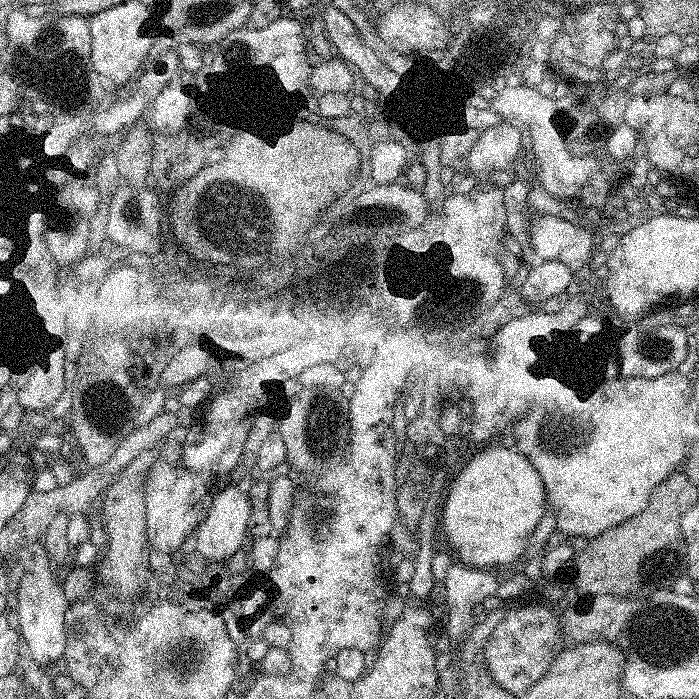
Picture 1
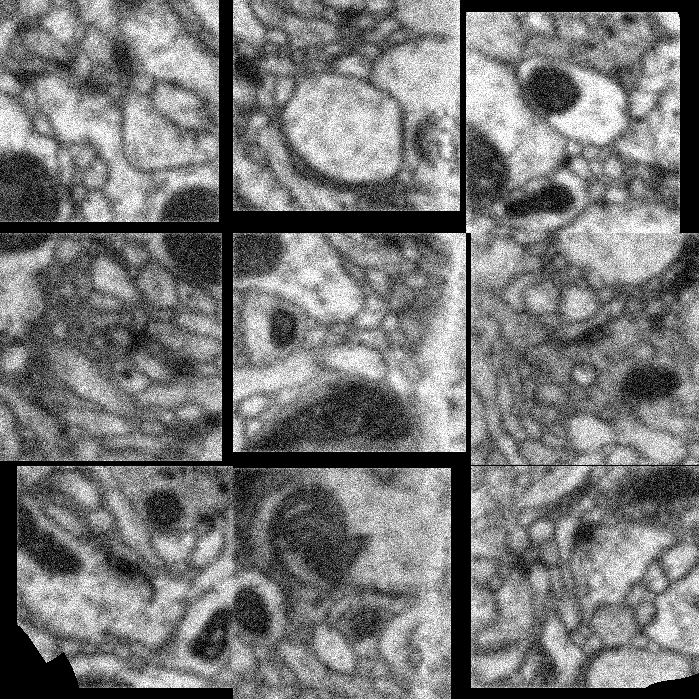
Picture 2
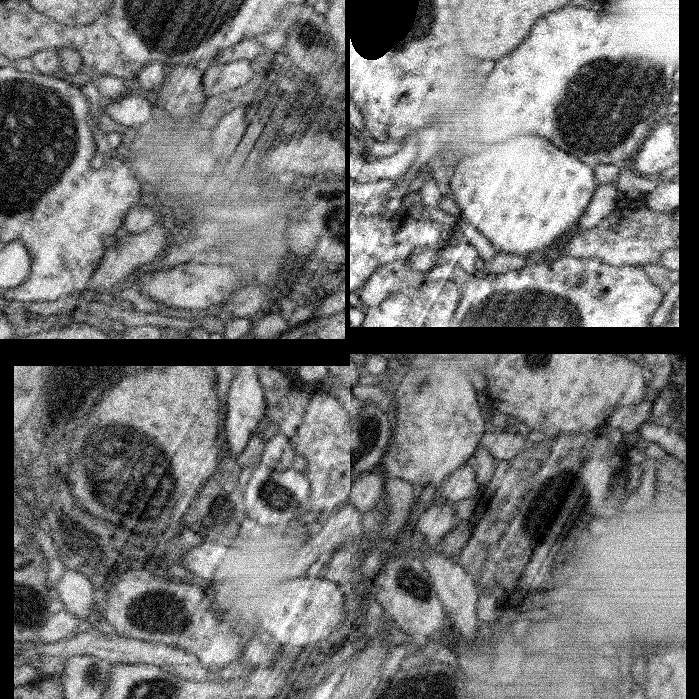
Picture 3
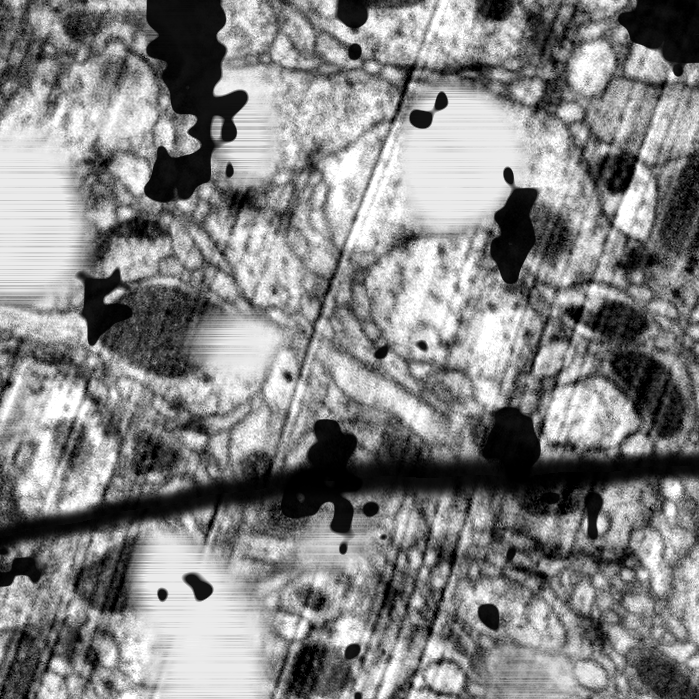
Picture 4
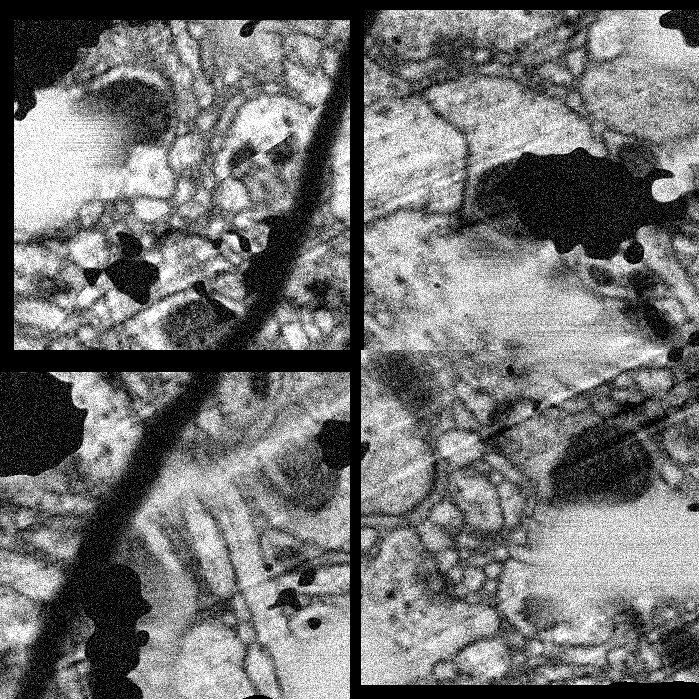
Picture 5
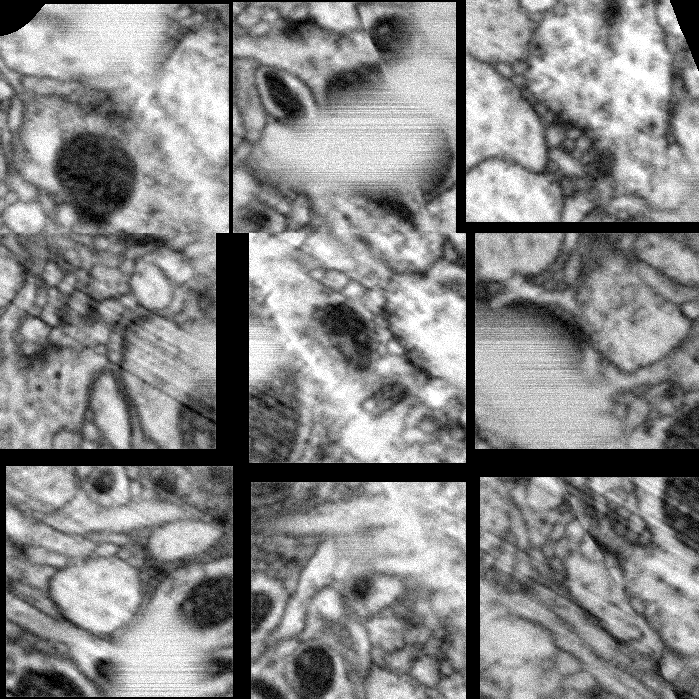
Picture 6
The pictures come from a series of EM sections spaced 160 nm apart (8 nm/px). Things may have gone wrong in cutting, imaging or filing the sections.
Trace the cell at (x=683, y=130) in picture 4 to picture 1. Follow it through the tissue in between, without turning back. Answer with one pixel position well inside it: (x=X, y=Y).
(x=645, y=553)

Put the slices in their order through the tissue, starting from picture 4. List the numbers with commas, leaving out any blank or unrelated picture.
4, 5, 6, 3, 2, 1

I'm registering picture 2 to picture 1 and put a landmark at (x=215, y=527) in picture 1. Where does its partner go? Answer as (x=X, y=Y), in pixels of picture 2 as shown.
(x=118, y=291)

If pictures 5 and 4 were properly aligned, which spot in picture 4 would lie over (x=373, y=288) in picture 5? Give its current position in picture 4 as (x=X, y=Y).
(x=389, y=325)

